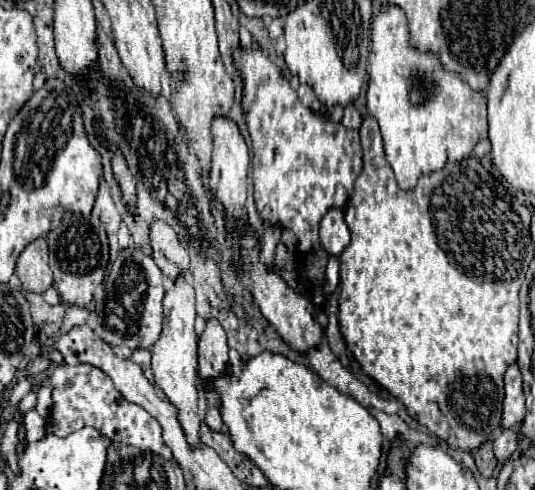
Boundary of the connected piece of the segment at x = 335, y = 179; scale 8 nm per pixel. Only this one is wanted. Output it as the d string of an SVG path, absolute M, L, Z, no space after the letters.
M238 47L232 53L234 67L238 69L242 77L242 111L246 117L248 133L252 139L252 171L254 171L254 203L256 211L262 221L290 229L298 237L298 251L308 263L306 269L300 271L300 275L314 285L322 283L324 279L324 267L328 263L328 255L320 247L318 241L318 227L322 217L332 209L332 207L344 207L346 201L350 199L354 181L358 173L362 171L362 147L360 147L360 137L358 131L346 129L342 123L332 123L324 121L320 115L314 115L308 107L304 107L296 91L284 81L280 69L270 61L268 53L262 51L260 47Z

